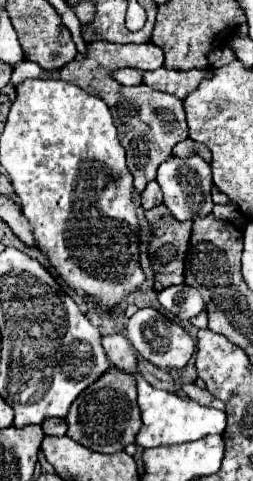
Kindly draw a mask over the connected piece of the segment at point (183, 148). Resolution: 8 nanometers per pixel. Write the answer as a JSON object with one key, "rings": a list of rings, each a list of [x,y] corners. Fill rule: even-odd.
{"rings":[[[186,138],[186,140],[182,140],[180,144],[176,144],[174,146],[174,150],[172,150],[172,154],[176,154],[176,156],[190,156],[190,154],[200,154],[206,162],[211,162],[211,152],[204,146],[204,144],[198,144],[198,142],[194,142],[194,140],[190,140],[190,138]]]}

